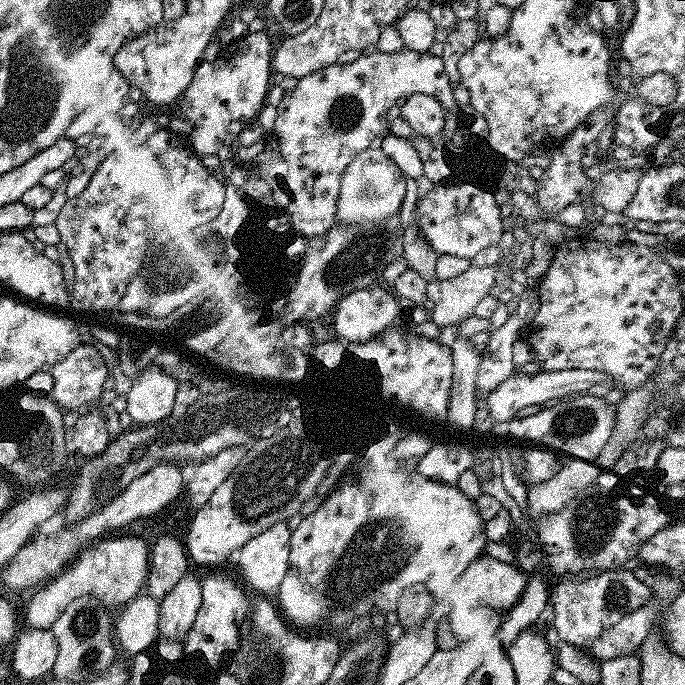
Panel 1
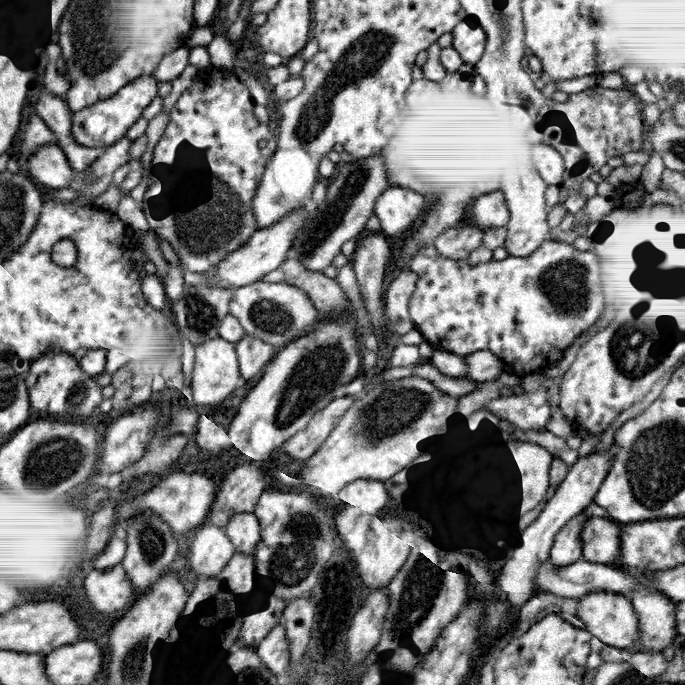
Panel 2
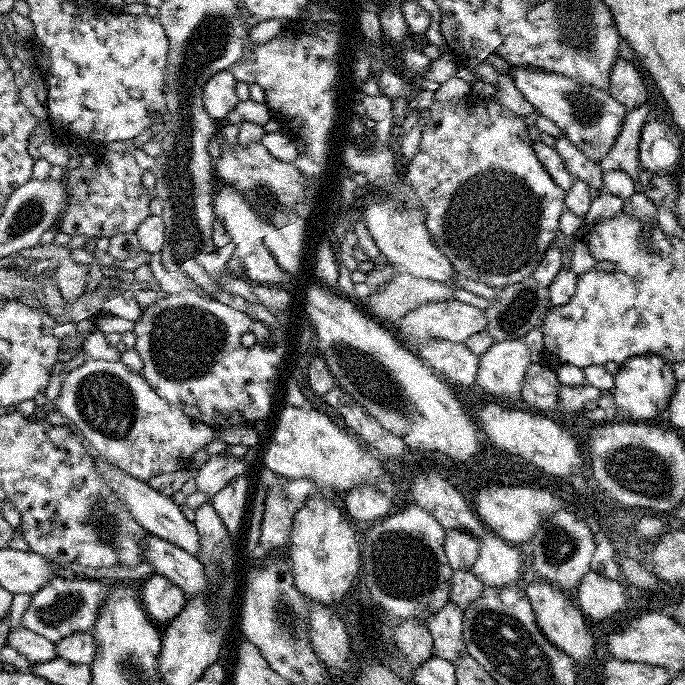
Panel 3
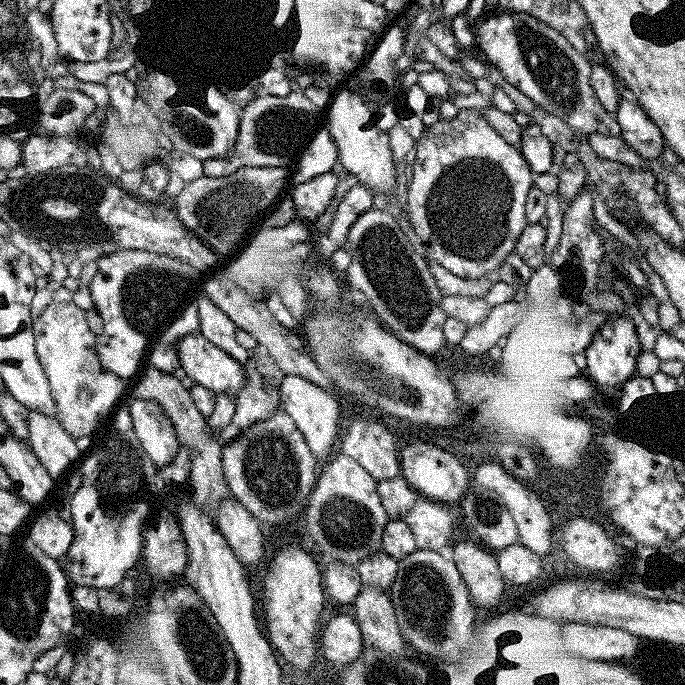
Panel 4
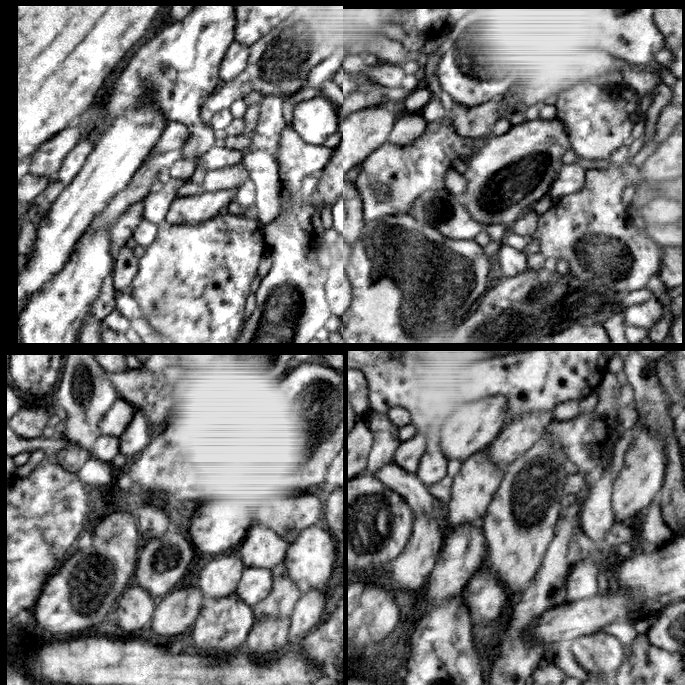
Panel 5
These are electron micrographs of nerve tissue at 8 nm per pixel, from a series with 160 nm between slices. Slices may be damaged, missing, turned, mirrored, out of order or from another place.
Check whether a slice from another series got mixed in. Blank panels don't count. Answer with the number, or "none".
none

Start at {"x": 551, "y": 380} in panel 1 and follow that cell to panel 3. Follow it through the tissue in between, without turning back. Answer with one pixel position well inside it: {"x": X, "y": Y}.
{"x": 217, "y": 366}

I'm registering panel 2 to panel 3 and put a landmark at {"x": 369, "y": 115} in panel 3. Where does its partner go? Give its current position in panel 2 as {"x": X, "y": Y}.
{"x": 277, "y": 85}

